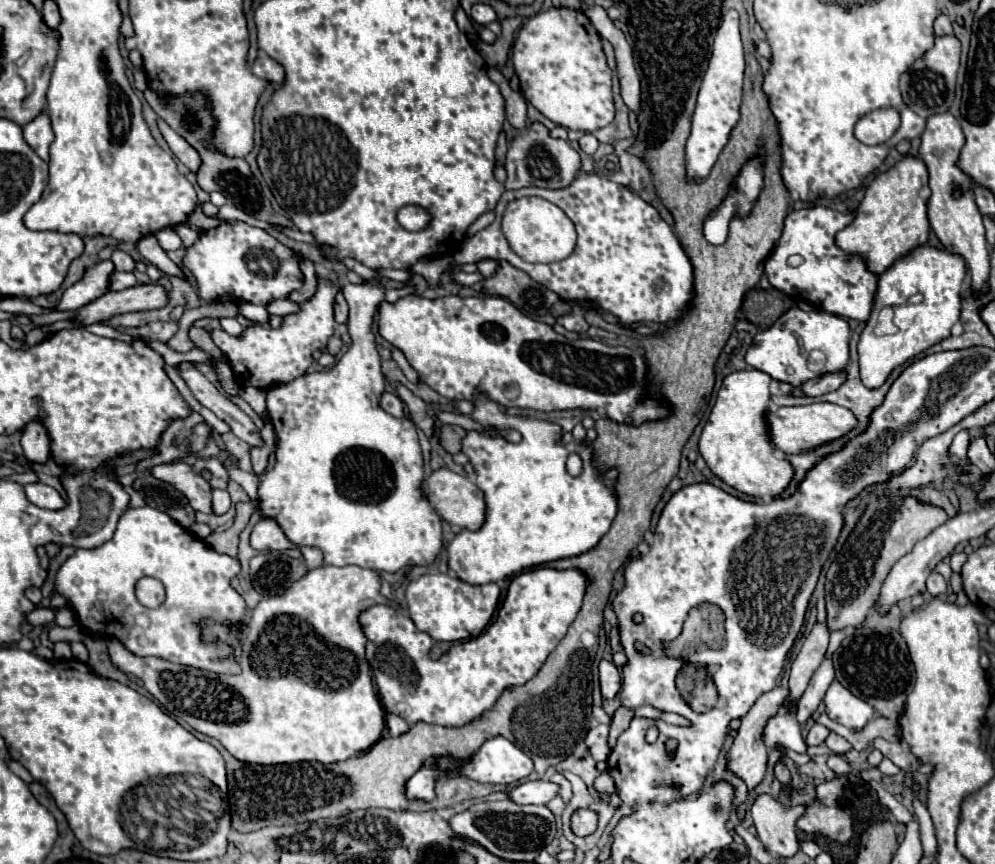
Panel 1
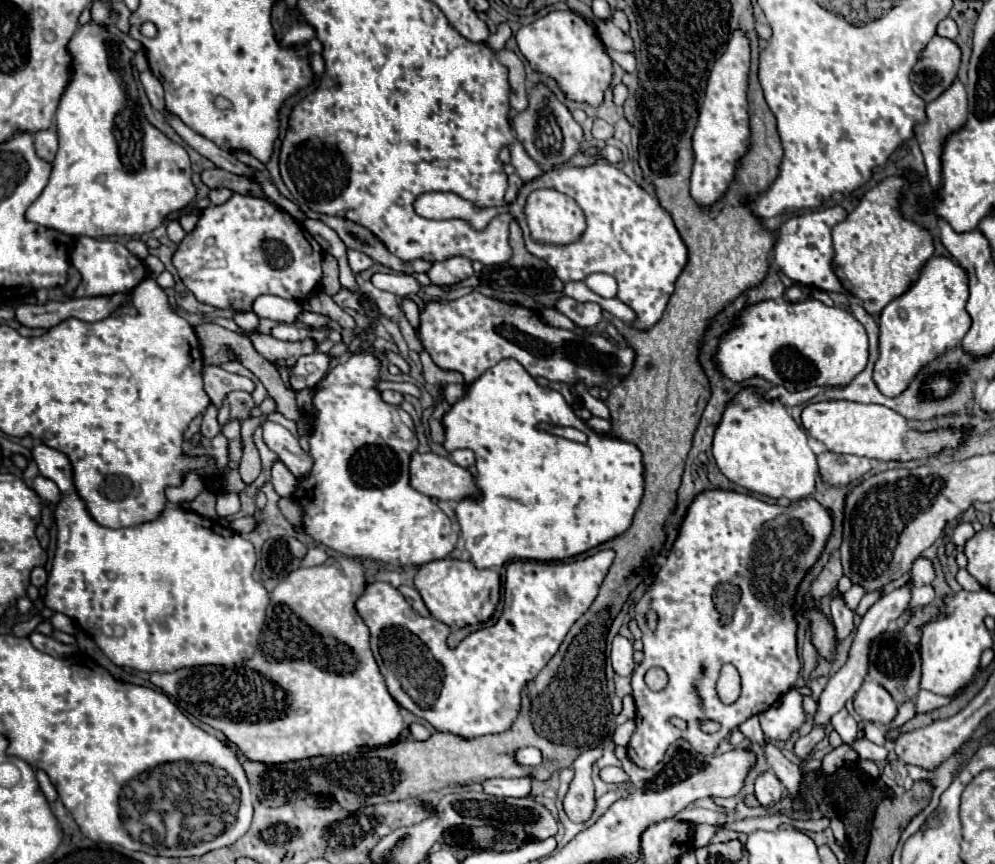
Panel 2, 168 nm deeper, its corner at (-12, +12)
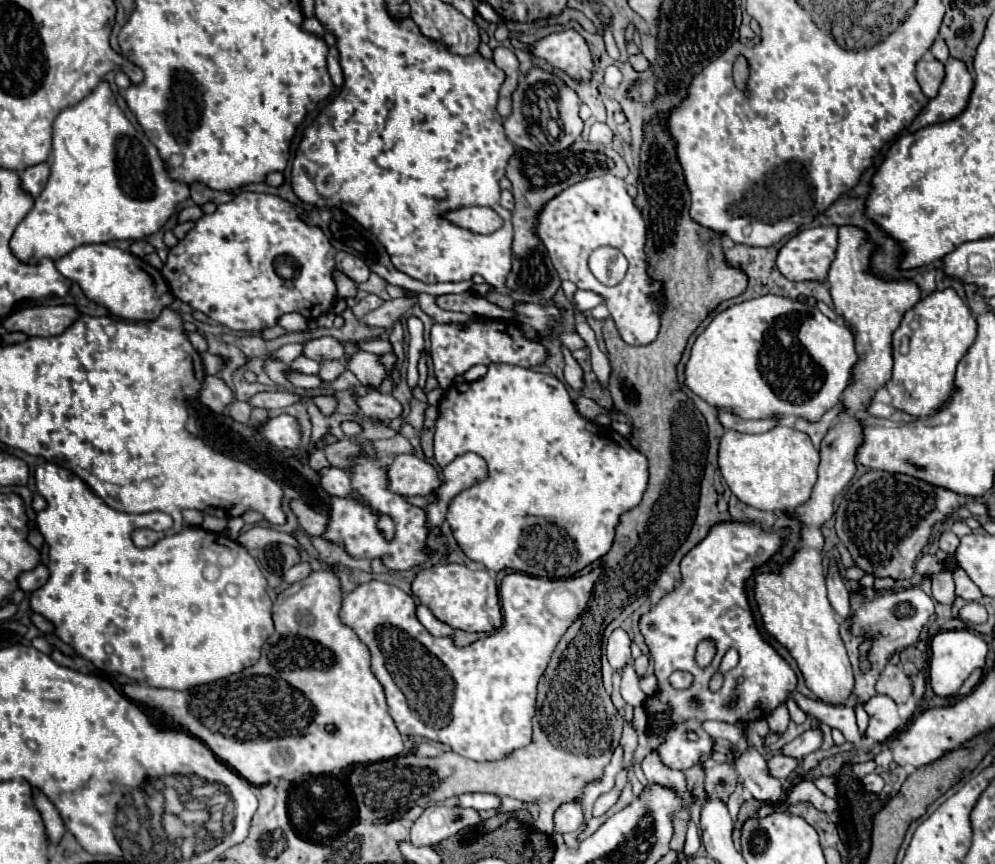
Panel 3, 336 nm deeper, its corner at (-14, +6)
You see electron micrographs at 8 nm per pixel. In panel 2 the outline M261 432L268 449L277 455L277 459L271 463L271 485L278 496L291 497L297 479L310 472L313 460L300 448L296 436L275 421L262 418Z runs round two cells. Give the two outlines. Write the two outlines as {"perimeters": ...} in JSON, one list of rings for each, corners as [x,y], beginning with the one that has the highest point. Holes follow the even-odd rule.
{"perimeters":[[[[266,417],[262,418],[261,432],[268,449],[277,455],[277,459],[288,466],[296,479],[306,476],[310,472],[313,460],[307,452],[300,448],[299,441],[294,434]]],[[[279,459],[271,463],[270,482],[280,497],[291,497],[297,486],[296,476]]]]}

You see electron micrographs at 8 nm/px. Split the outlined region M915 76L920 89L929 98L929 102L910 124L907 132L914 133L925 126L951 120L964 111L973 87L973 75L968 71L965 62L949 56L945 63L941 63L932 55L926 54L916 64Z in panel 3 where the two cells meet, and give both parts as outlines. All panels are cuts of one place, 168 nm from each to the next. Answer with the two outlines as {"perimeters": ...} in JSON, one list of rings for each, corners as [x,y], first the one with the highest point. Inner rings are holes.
{"perimeters":[[[[926,54],[915,67],[915,76],[920,85],[920,89],[929,99],[935,98],[938,94],[939,86],[942,85],[945,69],[943,63]]],[[[949,56],[943,65],[945,75],[938,94],[929,99],[928,105],[913,120],[907,132],[914,133],[925,126],[956,118],[966,108],[973,87],[973,75],[968,71],[965,62],[958,58]]]]}

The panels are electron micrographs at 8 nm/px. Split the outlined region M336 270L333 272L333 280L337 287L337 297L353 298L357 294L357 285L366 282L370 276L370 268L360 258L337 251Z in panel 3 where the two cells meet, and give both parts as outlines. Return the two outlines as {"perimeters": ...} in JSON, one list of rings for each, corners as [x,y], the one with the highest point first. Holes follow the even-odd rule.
{"perimeters":[[[[337,251],[335,260],[337,270],[346,274],[357,285],[368,280],[371,273],[370,268],[360,258],[348,252]]],[[[335,270],[333,272],[333,280],[337,287],[337,297],[340,298],[353,298],[357,294],[357,284],[351,278],[348,278],[346,274],[340,272],[340,270]]]]}

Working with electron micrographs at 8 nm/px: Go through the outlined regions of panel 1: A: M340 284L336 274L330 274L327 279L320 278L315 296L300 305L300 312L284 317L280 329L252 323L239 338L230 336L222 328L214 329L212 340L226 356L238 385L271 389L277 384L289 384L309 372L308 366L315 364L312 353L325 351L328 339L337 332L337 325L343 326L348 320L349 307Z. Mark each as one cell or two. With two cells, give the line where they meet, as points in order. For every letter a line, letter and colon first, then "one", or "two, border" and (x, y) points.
A: two, border (340, 290), (333, 299), (333, 320), (337, 324)

